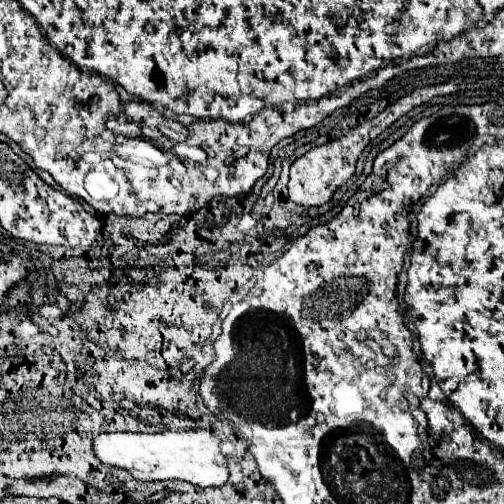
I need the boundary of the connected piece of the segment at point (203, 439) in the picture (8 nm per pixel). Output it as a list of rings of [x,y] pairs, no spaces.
[[[165,430],[157,434],[135,434],[135,432],[111,432],[99,434],[93,442],[95,456],[111,466],[129,470],[137,480],[187,480],[201,488],[221,488],[229,480],[227,456],[221,452],[223,440],[209,430]]]

